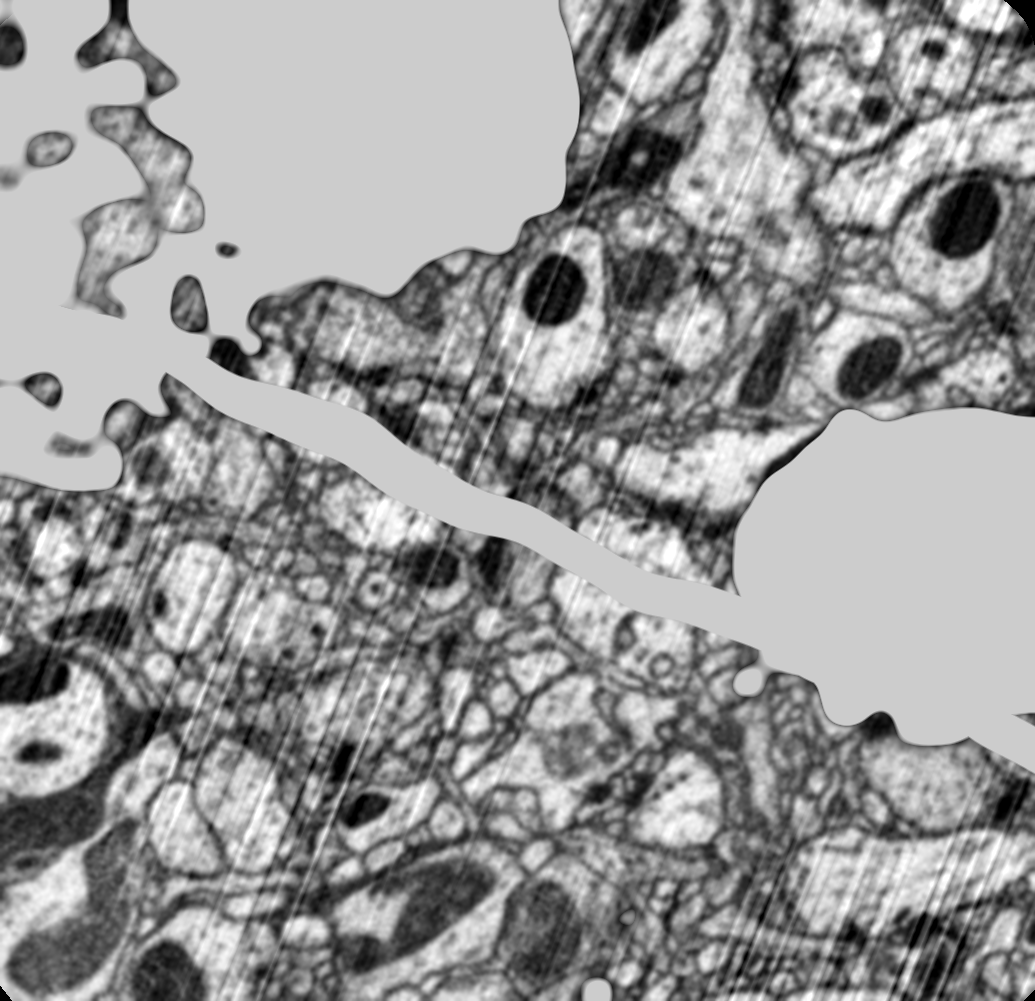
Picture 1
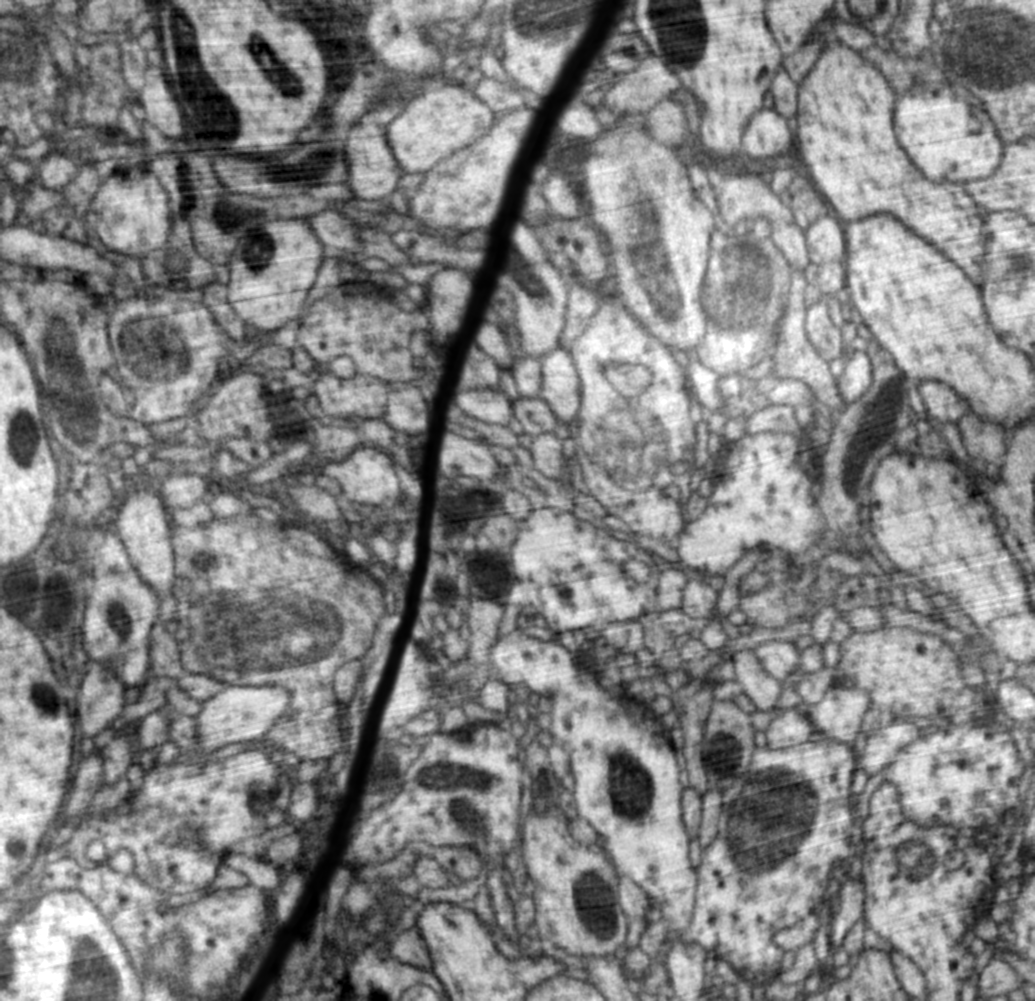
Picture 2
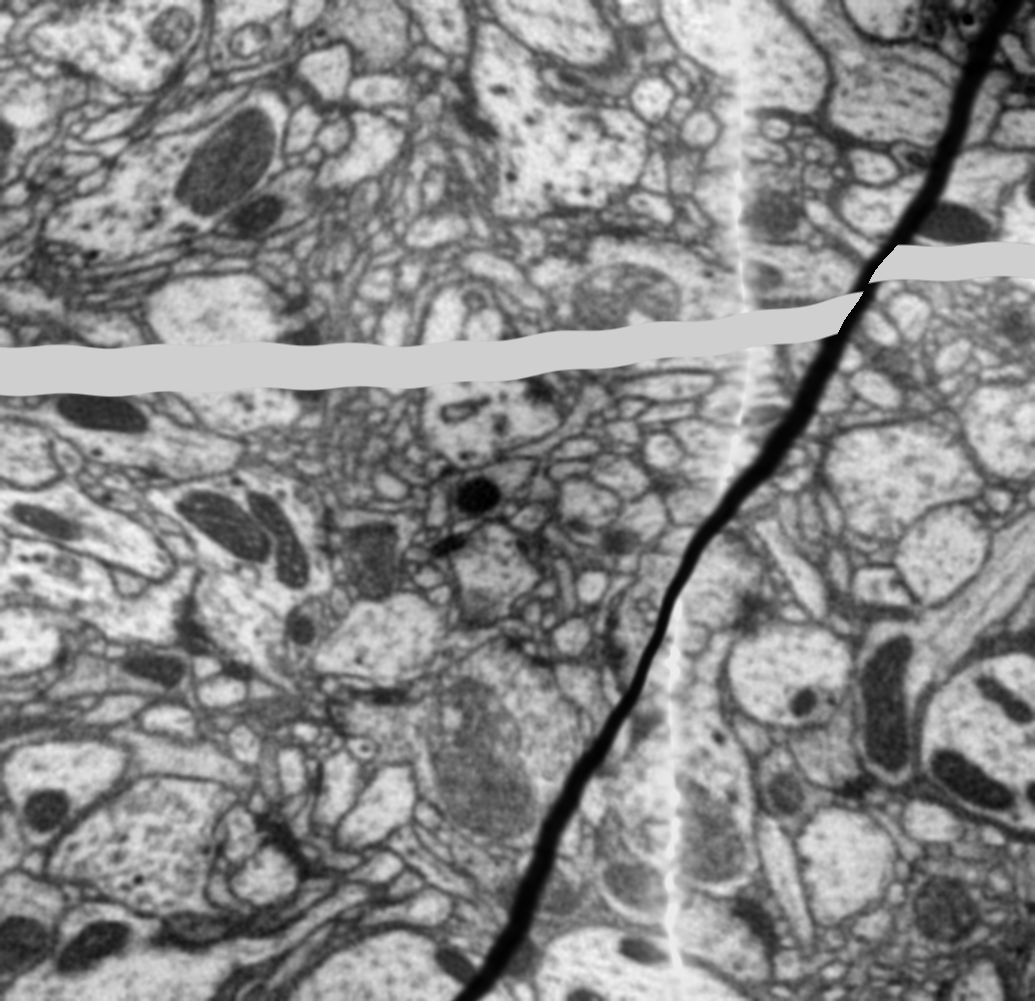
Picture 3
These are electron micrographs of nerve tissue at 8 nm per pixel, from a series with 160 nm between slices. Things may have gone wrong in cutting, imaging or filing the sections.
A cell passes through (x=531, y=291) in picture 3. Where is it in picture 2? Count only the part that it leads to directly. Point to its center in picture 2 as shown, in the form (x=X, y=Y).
(x=670, y=582)

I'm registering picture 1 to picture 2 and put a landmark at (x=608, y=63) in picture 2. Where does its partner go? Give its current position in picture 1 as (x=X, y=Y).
(x=315, y=994)

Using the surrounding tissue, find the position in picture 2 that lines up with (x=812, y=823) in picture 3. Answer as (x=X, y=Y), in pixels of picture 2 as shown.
(x=162, y=239)

